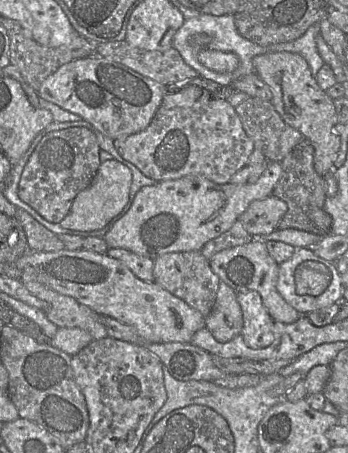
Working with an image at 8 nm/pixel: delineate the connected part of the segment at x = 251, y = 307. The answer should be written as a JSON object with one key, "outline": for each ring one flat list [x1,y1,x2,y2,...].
{"outline":[[258,292,237,293,237,301,243,317,241,336,251,349,262,349,273,341,274,321,262,303]]}

